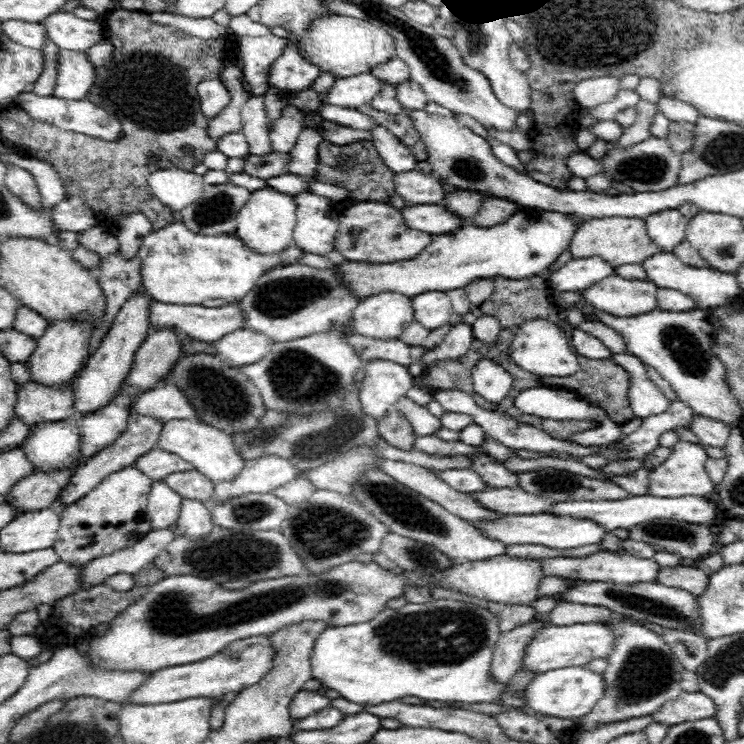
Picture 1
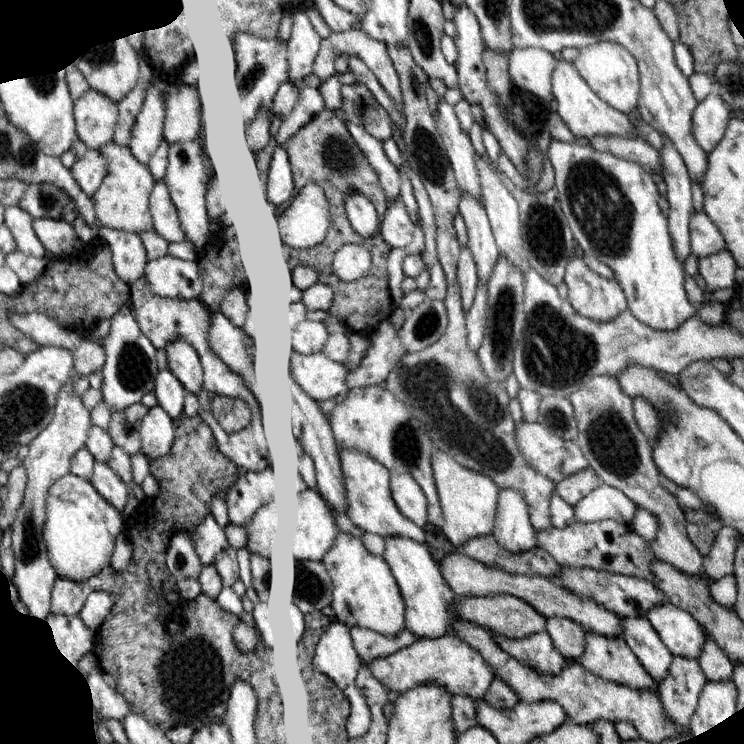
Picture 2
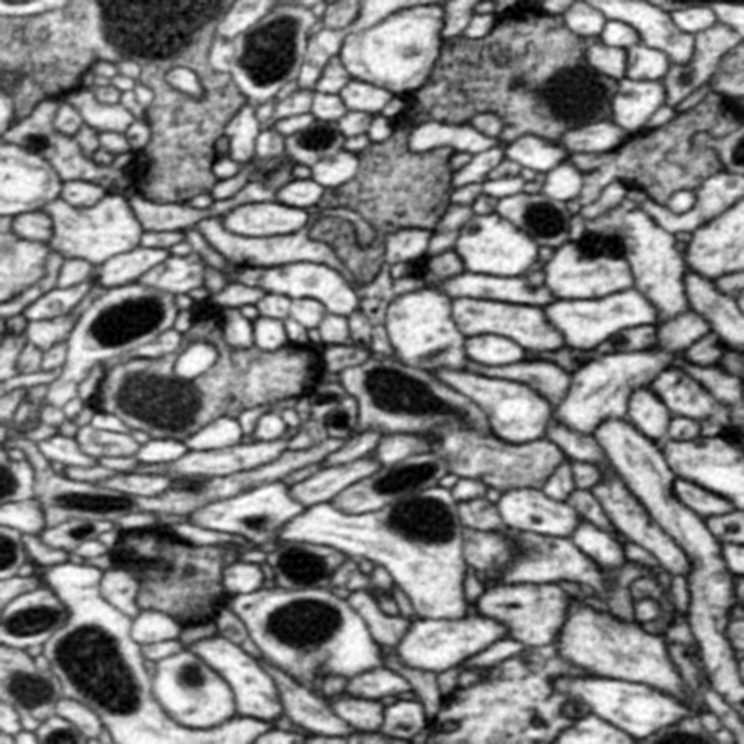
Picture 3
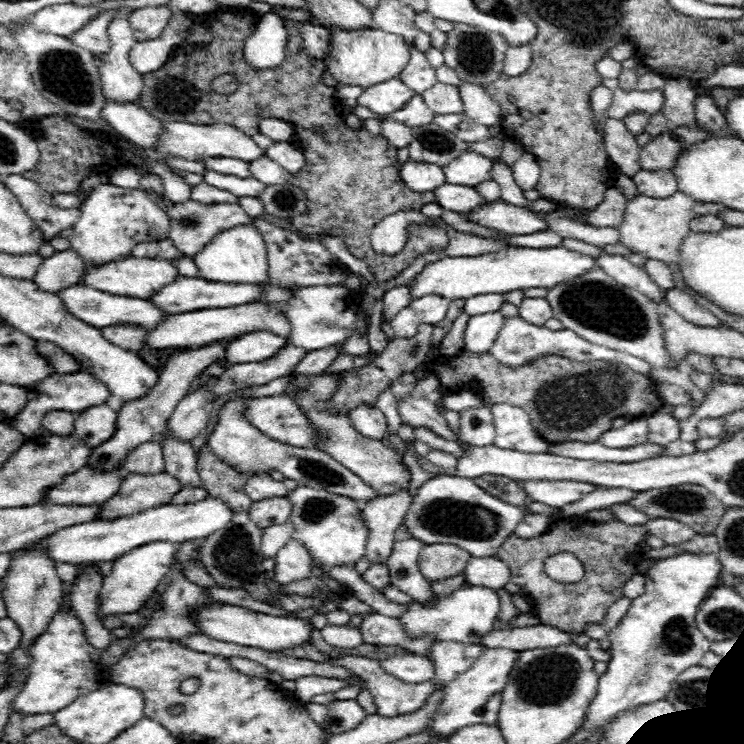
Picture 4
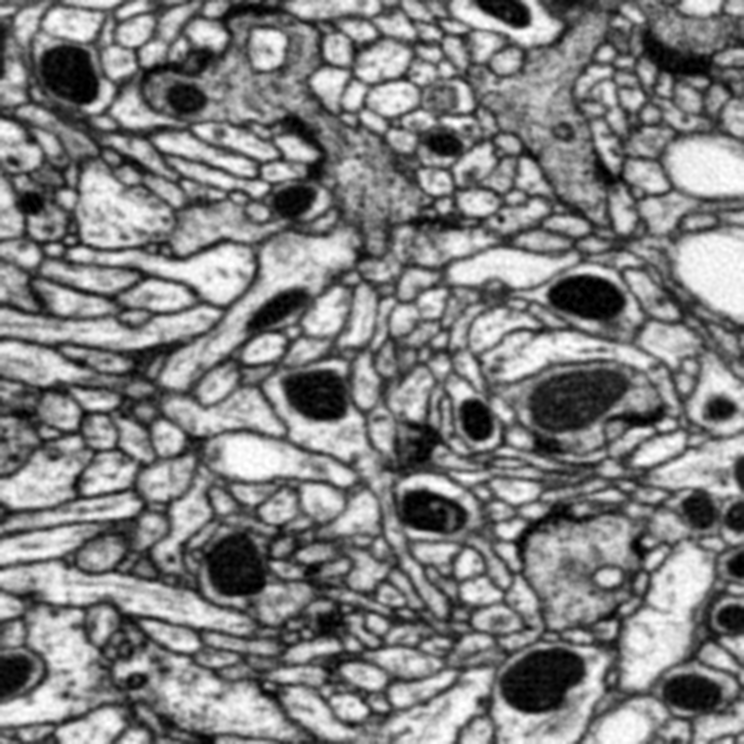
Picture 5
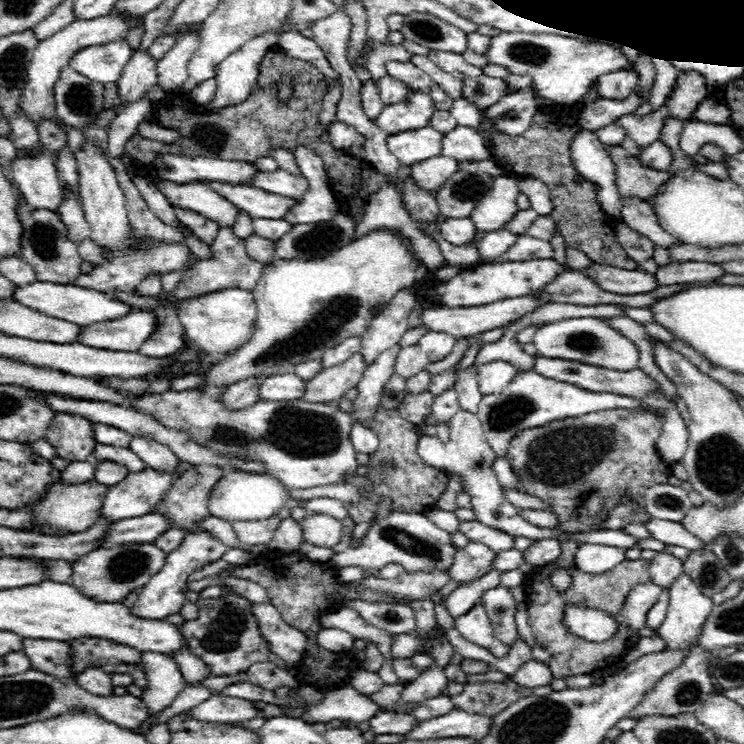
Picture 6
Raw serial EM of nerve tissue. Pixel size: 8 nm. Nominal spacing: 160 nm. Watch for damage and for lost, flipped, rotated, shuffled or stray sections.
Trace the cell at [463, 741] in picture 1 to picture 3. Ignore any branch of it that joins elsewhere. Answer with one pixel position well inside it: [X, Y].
[96, 662]

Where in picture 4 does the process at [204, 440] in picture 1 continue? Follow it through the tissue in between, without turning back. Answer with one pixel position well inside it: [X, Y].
[42, 316]

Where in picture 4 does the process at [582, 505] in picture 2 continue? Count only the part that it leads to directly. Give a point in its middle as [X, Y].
[134, 579]

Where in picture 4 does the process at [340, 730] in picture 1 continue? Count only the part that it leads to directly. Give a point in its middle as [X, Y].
[393, 699]

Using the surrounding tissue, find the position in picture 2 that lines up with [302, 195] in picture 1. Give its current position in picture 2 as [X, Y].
[228, 508]

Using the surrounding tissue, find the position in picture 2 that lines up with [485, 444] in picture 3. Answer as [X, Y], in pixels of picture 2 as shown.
[492, 447]

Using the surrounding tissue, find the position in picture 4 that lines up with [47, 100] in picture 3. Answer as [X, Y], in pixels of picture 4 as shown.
[696, 100]

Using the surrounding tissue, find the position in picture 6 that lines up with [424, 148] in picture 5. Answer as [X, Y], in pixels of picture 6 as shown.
[437, 193]

